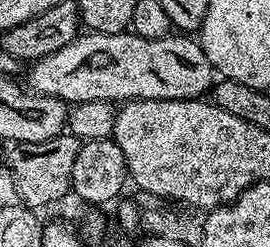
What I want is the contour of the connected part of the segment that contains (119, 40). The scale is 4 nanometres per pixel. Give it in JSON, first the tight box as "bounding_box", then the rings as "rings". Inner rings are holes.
{"bounding_box":[28,33,215,105],"rings":[[[132,33],[78,34],[71,45],[32,60],[28,86],[39,95],[62,99],[70,105],[83,101],[131,99],[200,99],[212,88],[215,72],[200,42],[185,33],[148,39]]]}

